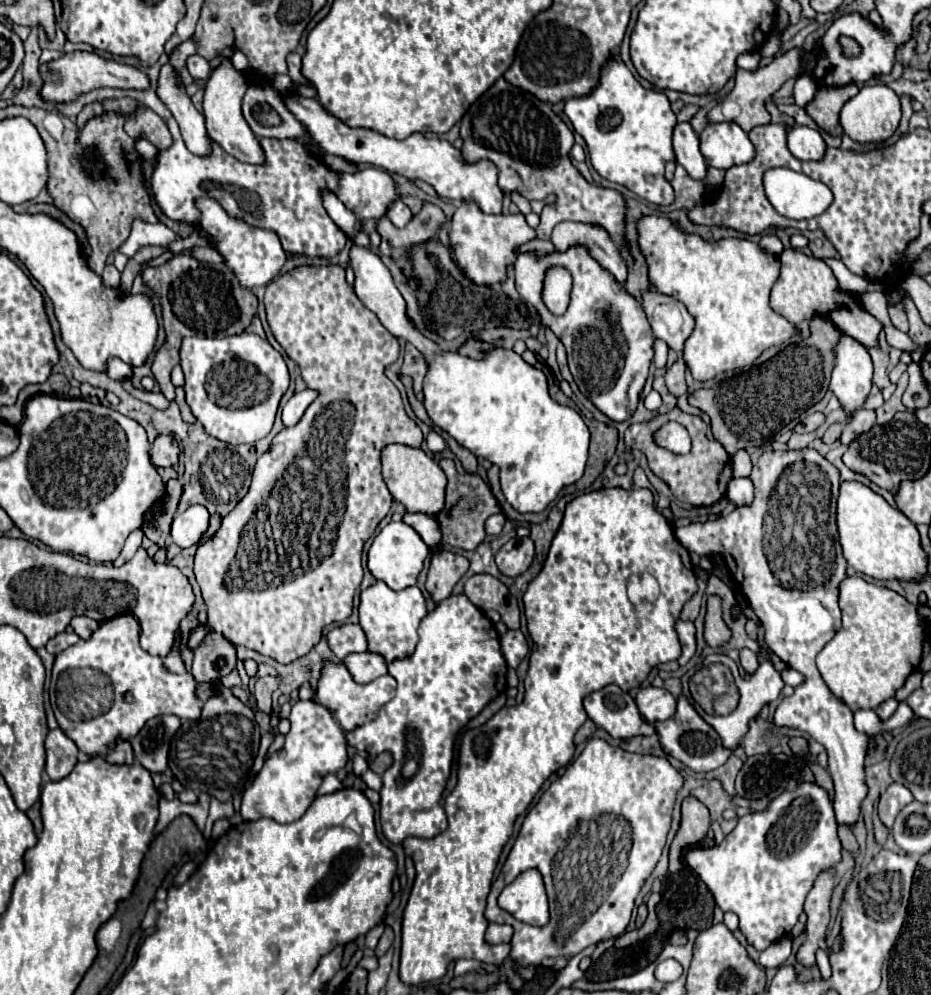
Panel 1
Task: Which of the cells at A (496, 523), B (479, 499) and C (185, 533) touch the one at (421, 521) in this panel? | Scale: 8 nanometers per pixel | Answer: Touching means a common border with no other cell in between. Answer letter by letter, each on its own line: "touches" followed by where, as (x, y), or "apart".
A: apart
B: touches (440, 530)
C: apart

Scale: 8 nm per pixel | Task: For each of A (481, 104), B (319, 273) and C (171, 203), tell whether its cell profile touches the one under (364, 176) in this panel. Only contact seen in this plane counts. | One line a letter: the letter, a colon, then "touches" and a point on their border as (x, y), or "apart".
A: apart
B: apart
C: touches (336, 181)

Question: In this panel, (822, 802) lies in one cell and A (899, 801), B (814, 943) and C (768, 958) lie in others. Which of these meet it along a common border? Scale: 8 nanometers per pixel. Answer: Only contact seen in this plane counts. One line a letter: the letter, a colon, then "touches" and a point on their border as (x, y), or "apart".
A: apart
B: touches (813, 884)
C: touches (774, 941)

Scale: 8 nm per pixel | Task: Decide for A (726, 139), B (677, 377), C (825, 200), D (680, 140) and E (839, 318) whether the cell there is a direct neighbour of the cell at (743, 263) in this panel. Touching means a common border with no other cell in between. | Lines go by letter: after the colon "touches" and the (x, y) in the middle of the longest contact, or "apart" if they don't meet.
A: apart
B: touches (684, 363)
C: apart
D: apart
E: touches (770, 293)

